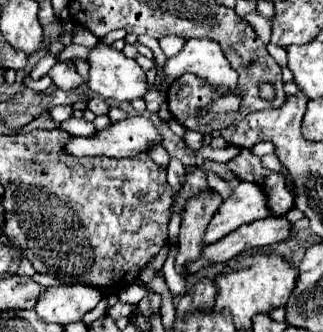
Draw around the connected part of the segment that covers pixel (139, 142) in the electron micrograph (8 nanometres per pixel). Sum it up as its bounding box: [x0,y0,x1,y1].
[64,115,160,157]

